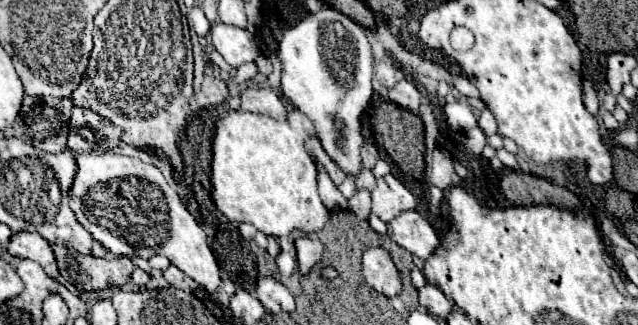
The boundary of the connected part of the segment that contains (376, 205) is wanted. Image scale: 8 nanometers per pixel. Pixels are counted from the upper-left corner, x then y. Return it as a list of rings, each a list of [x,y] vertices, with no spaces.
[[[392,174],[378,178],[378,186],[372,192],[372,212],[382,222],[390,222],[400,212],[410,208],[416,208],[416,198],[400,180]]]

